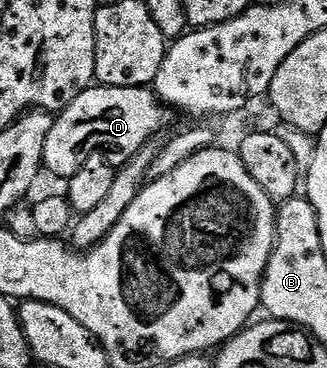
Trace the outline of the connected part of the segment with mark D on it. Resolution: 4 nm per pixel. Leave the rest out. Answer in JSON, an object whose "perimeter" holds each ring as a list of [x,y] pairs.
{"perimeter":[[[92,86],[82,92],[69,106],[55,116],[53,130],[43,143],[42,167],[55,174],[71,177],[77,174],[77,170],[83,168],[85,161],[92,159],[96,154],[106,154],[116,165],[122,166],[127,161],[134,158],[144,145],[152,143],[155,135],[167,124],[168,109],[162,100],[155,95],[150,87],[146,88],[104,88],[102,86]]]}

